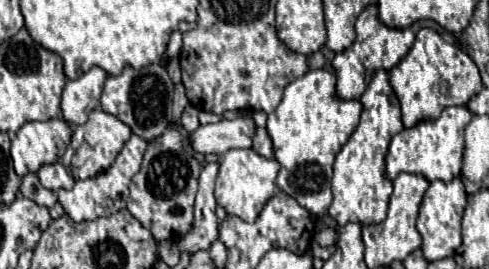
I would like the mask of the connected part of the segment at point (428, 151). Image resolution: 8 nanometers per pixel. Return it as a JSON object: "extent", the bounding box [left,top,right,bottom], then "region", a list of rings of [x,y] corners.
{"extent":[387,105,473,183],"region":[[[465,105],[447,107],[447,109],[443,109],[443,113],[437,119],[419,121],[417,125],[393,135],[393,139],[389,143],[389,153],[387,153],[389,179],[395,179],[401,171],[423,175],[429,181],[441,179],[445,183],[449,183],[453,177],[457,177],[461,173],[461,165],[463,165],[463,149],[465,149],[463,131],[469,125],[471,117],[473,117],[473,113]]]}

